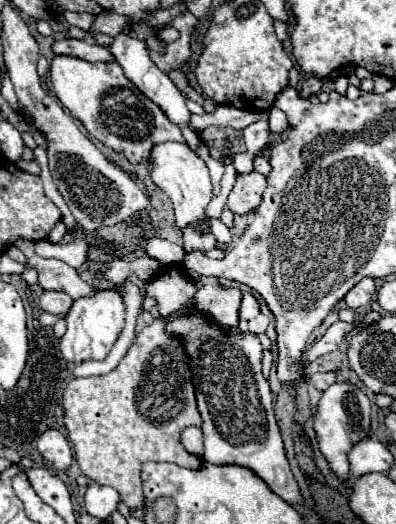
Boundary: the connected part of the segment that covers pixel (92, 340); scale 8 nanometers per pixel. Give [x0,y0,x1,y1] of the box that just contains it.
[59,289,125,363]

